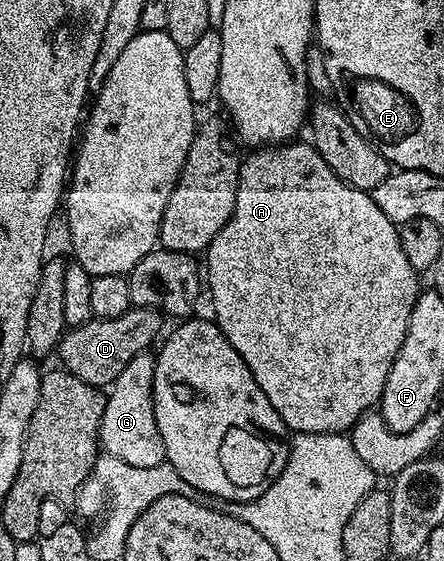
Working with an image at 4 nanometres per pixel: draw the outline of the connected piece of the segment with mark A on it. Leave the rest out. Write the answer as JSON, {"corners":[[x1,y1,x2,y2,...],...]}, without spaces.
{"corners":[[283,142,273,146,263,146,251,151,250,157,243,159,238,165,238,189,236,190,236,206,230,220,216,238,204,250,204,280,208,285,208,296,214,303,212,319,218,328,232,342,236,354,244,358,248,370,256,378,260,390,268,394,268,402,276,406,276,414,286,423,291,433,300,432,336,432,345,433,354,427,355,422,371,411,381,401,384,382,388,382,388,370,392,370,392,362,398,356,400,346,404,342,404,334,408,330,408,318,412,318,412,306,420,291,420,273,408,262,404,254,404,246,400,246,398,225,393,224,376,206,373,195,361,192,351,184,346,184,320,158,313,143]]}

